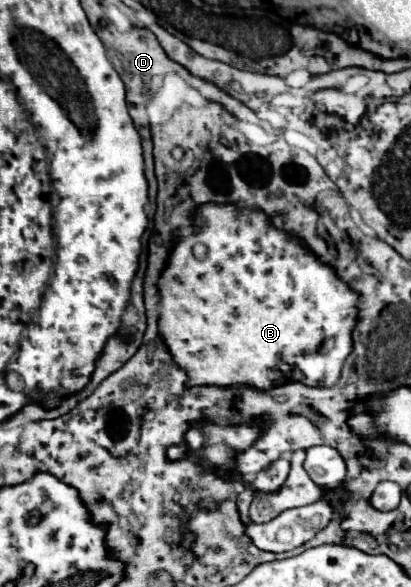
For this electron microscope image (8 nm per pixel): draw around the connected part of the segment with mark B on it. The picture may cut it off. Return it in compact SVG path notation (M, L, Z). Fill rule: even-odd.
M200 206L198 210L198 230L180 236L166 270L162 272L158 280L158 296L160 296L160 336L164 338L172 358L188 372L188 386L220 386L238 385L243 379L250 379L250 384L266 390L274 382L280 382L280 376L274 372L276 364L280 364L280 370L288 380L298 380L306 386L318 386L318 388L330 388L338 382L341 376L341 368L350 354L352 338L350 332L356 326L356 294L348 290L348 286L334 274L330 266L320 264L296 238L288 238L284 232L270 226L270 222L260 212L250 210L236 210L236 206Z

